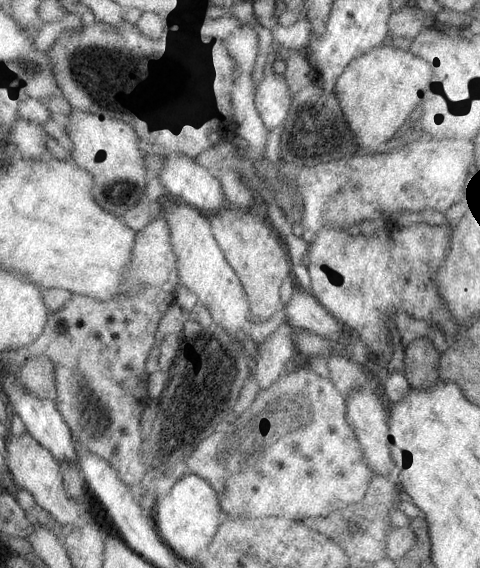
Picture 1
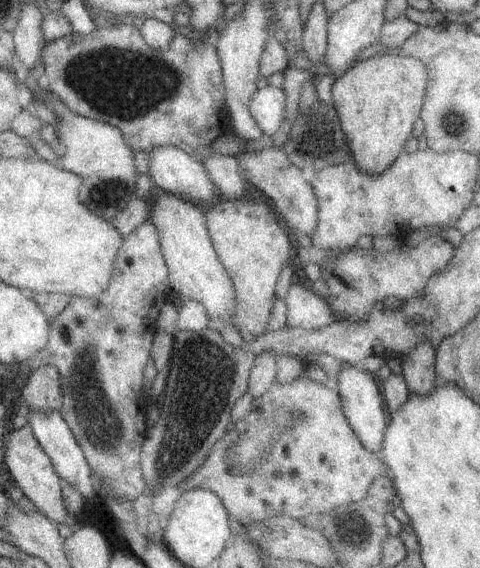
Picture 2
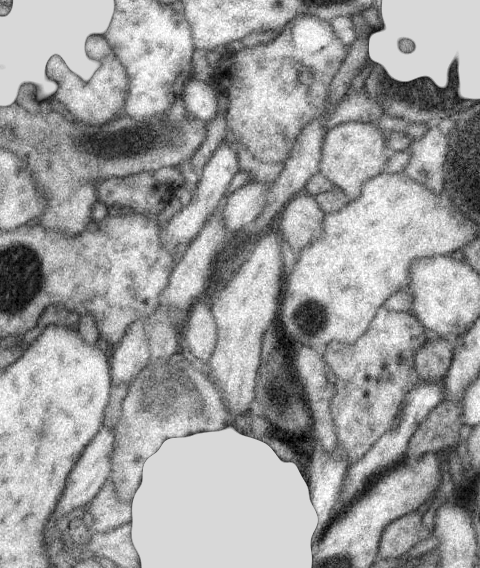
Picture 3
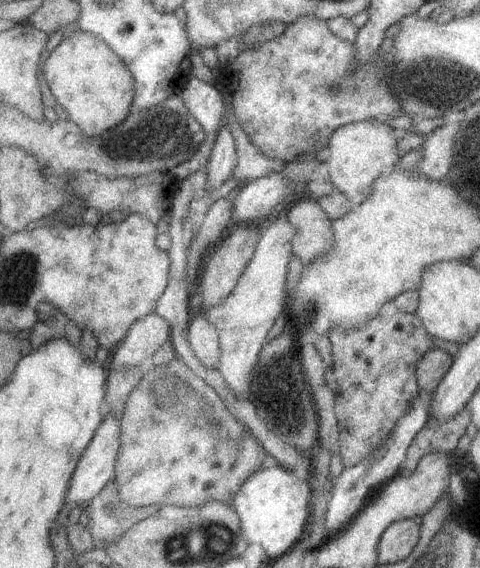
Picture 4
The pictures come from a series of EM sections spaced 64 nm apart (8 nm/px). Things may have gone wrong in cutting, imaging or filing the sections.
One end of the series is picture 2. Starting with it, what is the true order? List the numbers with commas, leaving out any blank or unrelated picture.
2, 1, 4, 3

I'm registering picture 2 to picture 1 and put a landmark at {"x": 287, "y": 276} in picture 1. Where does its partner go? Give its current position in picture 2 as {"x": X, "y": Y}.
{"x": 288, "y": 278}

